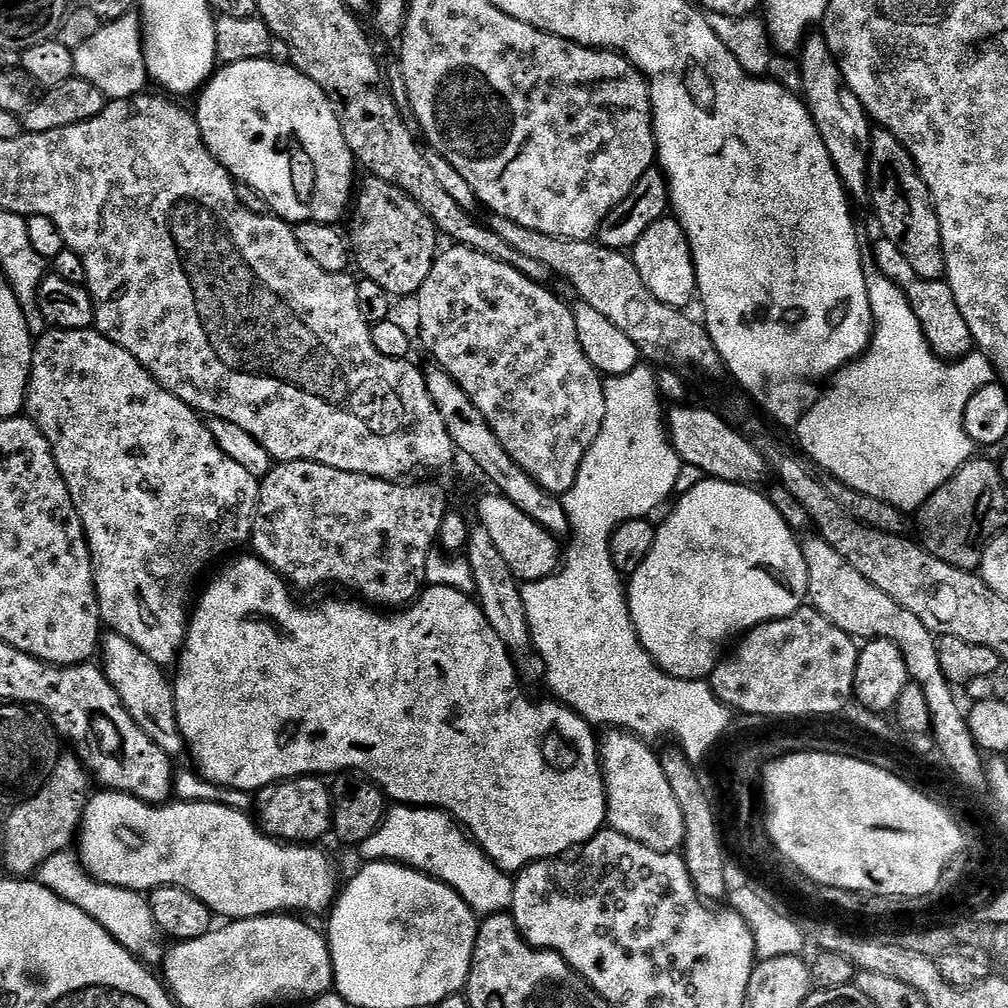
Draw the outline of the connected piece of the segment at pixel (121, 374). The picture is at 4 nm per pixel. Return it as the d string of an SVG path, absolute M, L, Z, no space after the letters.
M92 328L49 330L35 341L32 349L32 373L28 376L26 416L27 419L36 423L38 430L46 438L46 442L54 454L54 462L58 466L58 470L70 490L70 498L78 510L78 518L84 527L84 533L88 539L88 549L92 555L92 573L96 583L96 597L100 607L101 621L111 631L122 634L122 638L130 638L130 642L134 642L134 646L138 646L138 650L142 650L142 654L146 654L146 658L150 658L150 662L161 666L175 665L180 649L184 647L184 639L188 636L190 605L194 600L192 587L195 586L196 579L203 574L207 564L212 564L215 560L220 559L223 561L229 554L237 551L235 548L239 544L247 545L249 543L252 535L252 522L256 515L256 504L260 500L260 480L251 476L243 466L238 466L238 462L234 462L234 458L227 456L218 446L218 442L214 442L201 413L196 412L189 404L182 402L177 396L165 390L129 352L122 350L122 346L110 342L110 338L106 338L101 332Z

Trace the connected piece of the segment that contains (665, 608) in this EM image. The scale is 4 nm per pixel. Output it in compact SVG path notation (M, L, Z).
M700 478L700 481L673 506L672 513L661 524L659 522L655 529L650 552L646 554L644 561L627 581L628 609L632 615L632 625L636 627L638 638L646 651L652 655L652 660L669 676L679 680L704 680L711 677L712 671L716 669L722 656L720 647L731 636L739 637L741 634L747 634L759 624L769 624L772 620L781 620L805 607L808 595L808 571L801 541L799 539L796 541L796 536L792 533L791 526L784 521L783 514L762 493L756 491L760 490L746 484Z

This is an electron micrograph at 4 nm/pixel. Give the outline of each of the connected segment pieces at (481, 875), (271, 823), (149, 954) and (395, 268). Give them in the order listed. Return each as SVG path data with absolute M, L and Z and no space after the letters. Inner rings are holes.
M392 806L374 834L358 845L361 861L405 864L450 886L481 917L512 907L513 877L503 872L466 835L463 828L439 808Z
M295 776L293 780L279 780L260 789L254 796L254 816L258 827L266 836L276 840L307 845L309 842L320 842L324 835L332 832L332 790L321 777Z
M71 851L59 852L54 854L54 858L46 858L46 862L40 867L38 880L54 894L58 894L58 898L62 898L66 902L78 906L78 910L90 914L90 918L94 918L94 922L98 922L98 926L107 930L137 960L141 962L156 960L158 962L163 959L166 948L165 945L160 945L162 936L154 922L154 914L148 905L147 895L118 886L106 886L102 882L98 882L81 866L79 855L73 854Z
M375 178L365 179L365 184L358 188L358 195L354 200L354 207L350 212L352 220L352 236L350 232L350 252L354 257L354 264L364 271L368 280L373 280L384 292L392 296L415 297L420 291L422 282L430 278L430 270L438 255L436 240L438 233L432 225L432 220L414 202L406 192L398 190L398 186L390 186L390 182L382 182Z

